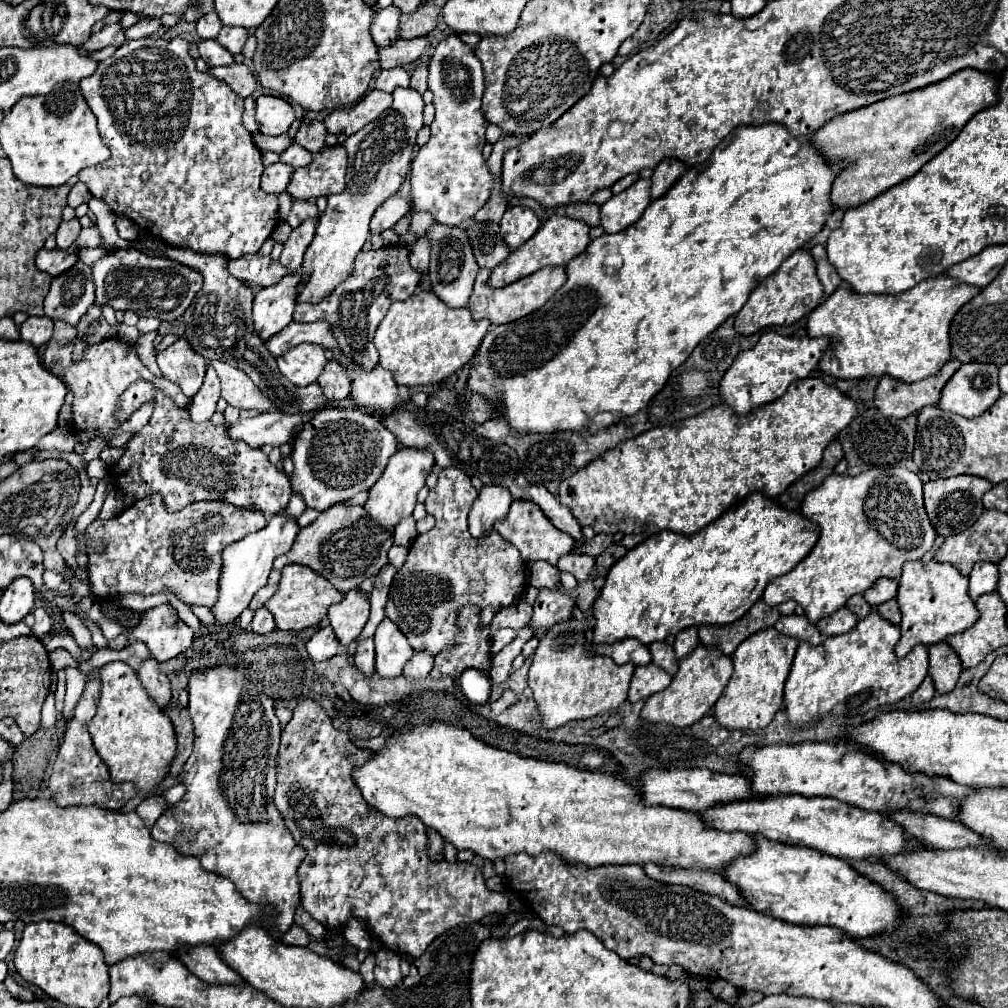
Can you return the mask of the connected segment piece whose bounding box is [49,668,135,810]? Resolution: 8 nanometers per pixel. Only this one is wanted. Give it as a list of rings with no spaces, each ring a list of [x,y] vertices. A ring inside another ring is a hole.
[[[95,668],[87,674],[85,690],[75,706],[71,722],[67,724],[67,730],[59,748],[59,756],[53,764],[53,774],[49,778],[49,788],[59,806],[99,806],[107,810],[121,810],[135,796],[133,784],[115,784],[109,778],[107,766],[101,762],[99,754],[93,748],[91,736],[87,732],[87,724],[95,716],[97,700],[99,700],[99,670]]]

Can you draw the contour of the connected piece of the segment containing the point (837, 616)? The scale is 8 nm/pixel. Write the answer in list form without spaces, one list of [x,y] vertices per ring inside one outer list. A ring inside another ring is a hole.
[[[839,608],[839,610],[833,612],[831,616],[823,616],[823,620],[817,622],[819,630],[821,630],[825,636],[847,634],[855,624],[857,624],[857,618],[855,618],[855,614],[849,612],[847,608]]]

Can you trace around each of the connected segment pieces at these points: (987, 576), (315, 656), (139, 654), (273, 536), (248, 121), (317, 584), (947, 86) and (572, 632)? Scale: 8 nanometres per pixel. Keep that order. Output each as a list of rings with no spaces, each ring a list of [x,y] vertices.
[[[979,562],[973,566],[973,572],[969,576],[969,596],[977,600],[979,596],[991,592],[997,588],[999,580],[999,570],[997,564],[991,562]]]
[[[325,626],[307,642],[307,650],[313,662],[323,662],[339,654],[341,648],[339,640],[335,640],[335,632],[331,632],[331,626]]]
[[[129,636],[129,642],[127,642],[127,646],[123,650],[117,650],[117,652],[107,650],[107,652],[109,652],[109,662],[121,660],[121,662],[129,664],[133,670],[137,670],[141,666],[141,662],[149,656],[147,646],[145,644],[139,644],[137,640],[131,640],[131,636]]]
[[[279,512],[269,520],[267,528],[263,528],[261,532],[255,532],[255,534],[249,534],[235,544],[229,544],[221,552],[223,564],[221,564],[221,578],[219,578],[219,596],[217,596],[215,606],[211,608],[215,622],[211,626],[201,624],[199,636],[213,634],[213,632],[217,632],[217,626],[229,626],[231,622],[235,622],[241,616],[241,612],[253,600],[255,592],[267,584],[269,572],[273,568],[273,560],[277,556],[285,554],[287,550],[291,550],[291,544],[295,542],[297,532],[299,532],[299,526],[297,526],[295,518],[287,518]]]
[[[249,96],[245,98],[245,112],[243,112],[243,124],[249,132],[257,132],[257,122],[255,122],[255,100]]]
[[[289,564],[283,568],[279,590],[275,592],[273,598],[267,600],[265,606],[273,612],[279,630],[303,630],[303,628],[319,624],[321,618],[327,614],[327,608],[341,600],[343,600],[343,594],[335,590],[331,582],[319,576],[315,570],[299,566],[299,564]]]
[[[969,68],[941,80],[939,84],[929,84],[927,88],[917,88],[915,92],[891,96],[867,108],[835,116],[813,136],[813,142],[827,160],[847,164],[833,182],[831,200],[839,208],[859,206],[873,200],[877,192],[881,194],[911,178],[923,164],[951,144],[981,108],[997,104],[997,90],[999,76],[987,76],[987,72],[975,72],[975,68]]]
[[[587,614],[585,620],[569,618],[563,624],[555,624],[551,632],[545,632],[539,642],[539,648],[533,656],[533,664],[529,668],[529,688],[533,690],[545,728],[557,728],[571,720],[587,720],[591,716],[597,716],[603,710],[613,710],[627,700],[627,690],[629,690],[635,664],[615,664],[609,656],[591,656],[585,650],[585,634],[587,630],[593,628],[595,628],[595,620],[591,614]]]

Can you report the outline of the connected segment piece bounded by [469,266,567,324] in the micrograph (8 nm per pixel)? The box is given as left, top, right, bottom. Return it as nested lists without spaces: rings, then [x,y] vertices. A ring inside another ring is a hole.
[[[545,266],[545,268],[529,274],[527,278],[523,278],[519,282],[513,282],[513,284],[509,284],[505,288],[489,288],[487,278],[489,278],[487,268],[477,272],[475,290],[473,290],[473,296],[469,300],[469,310],[471,310],[475,320],[487,318],[493,324],[507,324],[507,322],[513,322],[517,318],[523,318],[523,316],[539,310],[561,288],[561,284],[567,280],[565,266]]]

